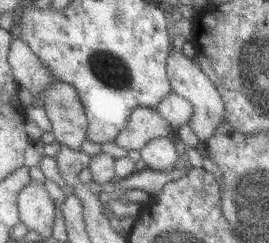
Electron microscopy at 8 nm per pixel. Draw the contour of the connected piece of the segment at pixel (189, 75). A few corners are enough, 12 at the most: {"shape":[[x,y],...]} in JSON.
{"shape":[[174,48],[168,75],[175,94],[194,106],[191,127],[207,142],[226,108],[199,63]]}

